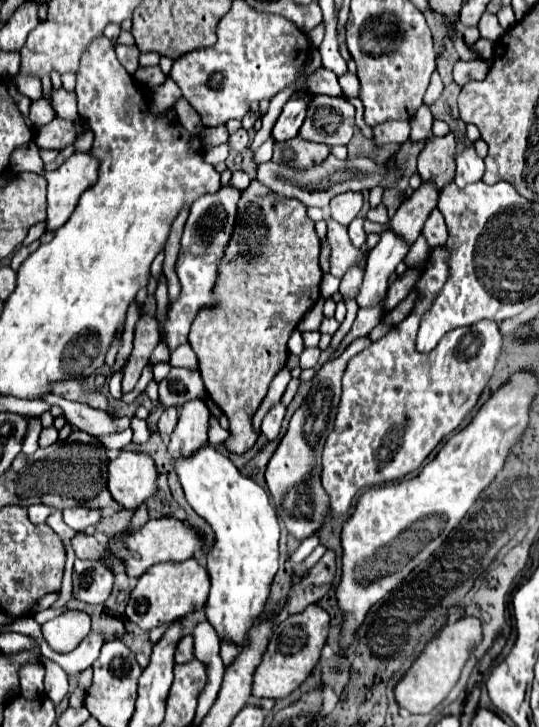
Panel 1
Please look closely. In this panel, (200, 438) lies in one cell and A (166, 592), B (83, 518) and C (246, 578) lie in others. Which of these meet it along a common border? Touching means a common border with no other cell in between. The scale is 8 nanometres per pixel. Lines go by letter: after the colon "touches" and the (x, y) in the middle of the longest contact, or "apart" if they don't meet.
A: apart
B: apart
C: touches (190, 457)

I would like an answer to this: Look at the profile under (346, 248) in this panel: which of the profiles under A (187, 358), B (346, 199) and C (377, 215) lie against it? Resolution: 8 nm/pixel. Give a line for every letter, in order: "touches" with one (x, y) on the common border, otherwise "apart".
A: apart
B: touches (337, 221)
C: apart

